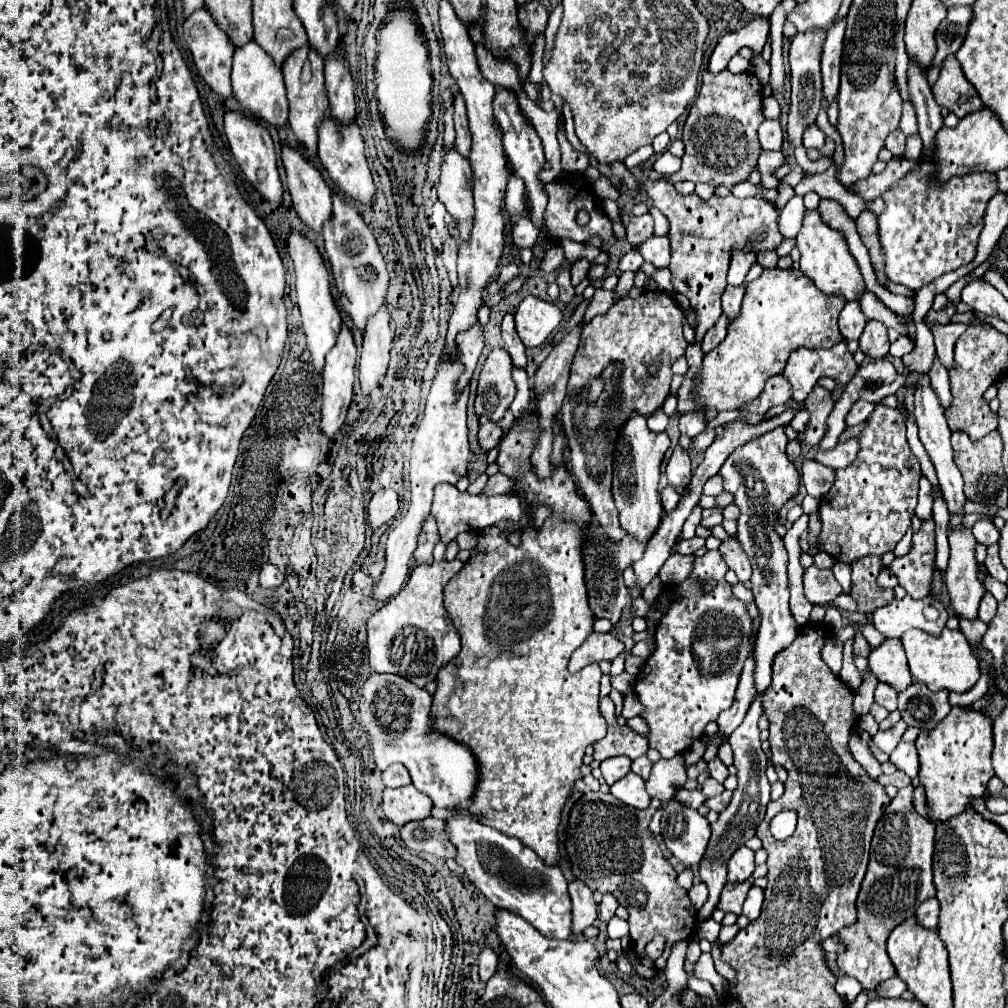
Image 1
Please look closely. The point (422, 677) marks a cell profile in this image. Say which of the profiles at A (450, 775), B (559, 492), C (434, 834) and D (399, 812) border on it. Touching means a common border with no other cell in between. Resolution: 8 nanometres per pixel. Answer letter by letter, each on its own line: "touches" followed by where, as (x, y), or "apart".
A: touches (402, 676)
B: touches (452, 622)
C: apart
D: apart

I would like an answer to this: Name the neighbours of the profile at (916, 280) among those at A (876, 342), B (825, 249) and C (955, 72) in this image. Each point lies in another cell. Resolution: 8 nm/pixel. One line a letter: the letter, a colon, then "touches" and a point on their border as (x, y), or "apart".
A: apart
B: apart
C: touches (934, 97)

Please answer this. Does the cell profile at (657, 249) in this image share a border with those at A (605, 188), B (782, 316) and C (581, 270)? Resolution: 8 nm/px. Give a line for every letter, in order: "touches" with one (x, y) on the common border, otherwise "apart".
A: apart
B: apart
C: apart

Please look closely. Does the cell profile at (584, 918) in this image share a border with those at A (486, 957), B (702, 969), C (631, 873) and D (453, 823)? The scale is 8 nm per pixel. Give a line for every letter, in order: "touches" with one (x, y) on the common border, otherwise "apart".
A: apart
B: apart
C: touches (584, 883)
D: touches (571, 909)

